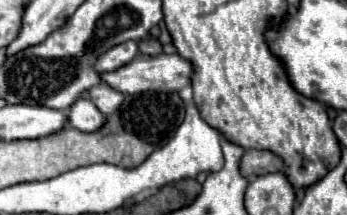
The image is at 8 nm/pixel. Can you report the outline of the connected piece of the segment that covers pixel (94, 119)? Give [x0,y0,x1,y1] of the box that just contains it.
[68,98,106,132]

